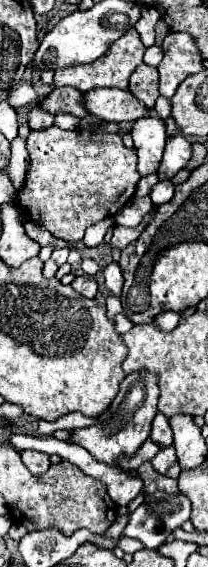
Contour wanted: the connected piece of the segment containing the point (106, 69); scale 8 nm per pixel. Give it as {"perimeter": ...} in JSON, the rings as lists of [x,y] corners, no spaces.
{"perimeter":[[[128,29],[120,39],[116,39],[110,49],[96,61],[88,63],[88,65],[76,65],[76,67],[66,67],[64,71],[56,71],[54,73],[54,83],[56,87],[64,87],[64,85],[72,85],[78,87],[80,91],[92,91],[98,87],[118,87],[118,89],[128,89],[128,79],[132,75],[132,71],[142,63],[142,55],[144,55],[146,47],[140,41],[140,35],[136,35],[136,29]]]}

